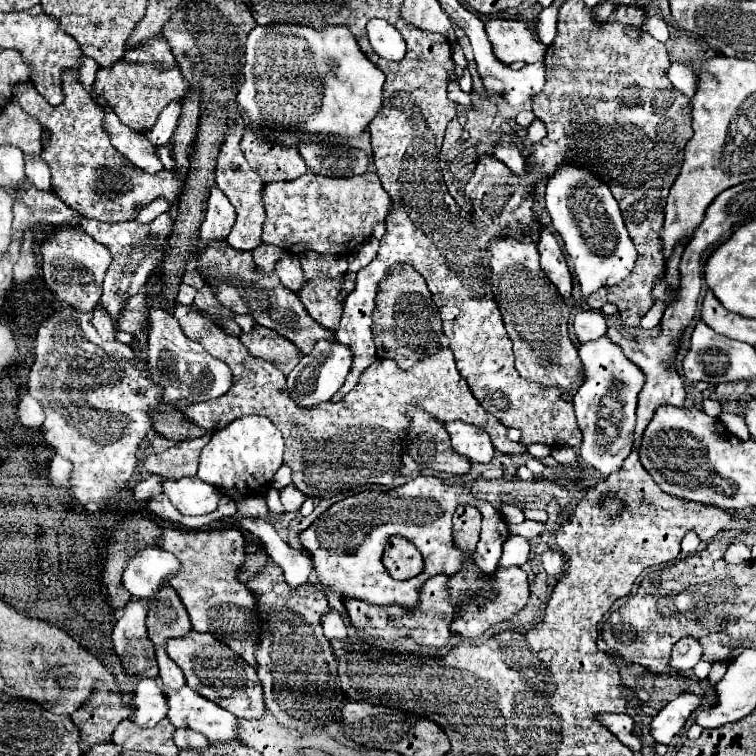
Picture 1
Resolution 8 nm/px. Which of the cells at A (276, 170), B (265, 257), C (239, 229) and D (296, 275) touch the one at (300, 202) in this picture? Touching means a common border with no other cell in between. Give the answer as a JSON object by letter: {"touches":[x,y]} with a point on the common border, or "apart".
{"A":{"touches":[286,180]},"B":{"touches":[274,245]},"C":{"touches":[264,213]},"D":{"touches":[291,253]}}

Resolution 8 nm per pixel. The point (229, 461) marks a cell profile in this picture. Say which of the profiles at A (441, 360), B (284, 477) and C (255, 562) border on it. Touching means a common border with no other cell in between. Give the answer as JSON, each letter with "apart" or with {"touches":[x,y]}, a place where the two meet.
{"A":{"touches":[268,419]},"B":{"touches":[274,474]},"C":"apart"}

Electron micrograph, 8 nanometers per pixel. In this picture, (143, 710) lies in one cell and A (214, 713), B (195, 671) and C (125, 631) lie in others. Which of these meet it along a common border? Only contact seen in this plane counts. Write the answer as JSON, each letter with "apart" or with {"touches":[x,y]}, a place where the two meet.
{"A":{"touches":[166,701]},"B":"apart","C":{"touches":[148,677]}}

